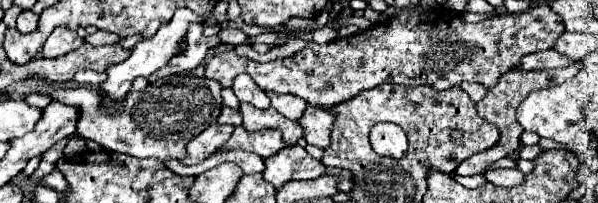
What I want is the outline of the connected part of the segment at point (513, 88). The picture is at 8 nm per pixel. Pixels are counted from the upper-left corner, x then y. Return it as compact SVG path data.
M579 63L569 67L569 69L547 69L547 71L519 71L519 69L513 69L513 71L507 71L505 75L501 75L499 83L491 89L487 89L487 95L477 103L477 113L483 117L483 119L489 119L489 123L495 123L499 127L499 143L495 147L489 147L487 151L479 153L479 155L471 155L467 157L459 167L457 167L457 175L477 175L477 173L485 173L487 165L491 165L493 161L501 159L501 157L507 157L511 153L515 153L521 145L519 137L523 133L523 127L519 127L519 121L517 121L517 105L523 101L523 97L535 89L543 89L543 87L551 87L551 85L557 85L569 77L573 77L579 69Z

